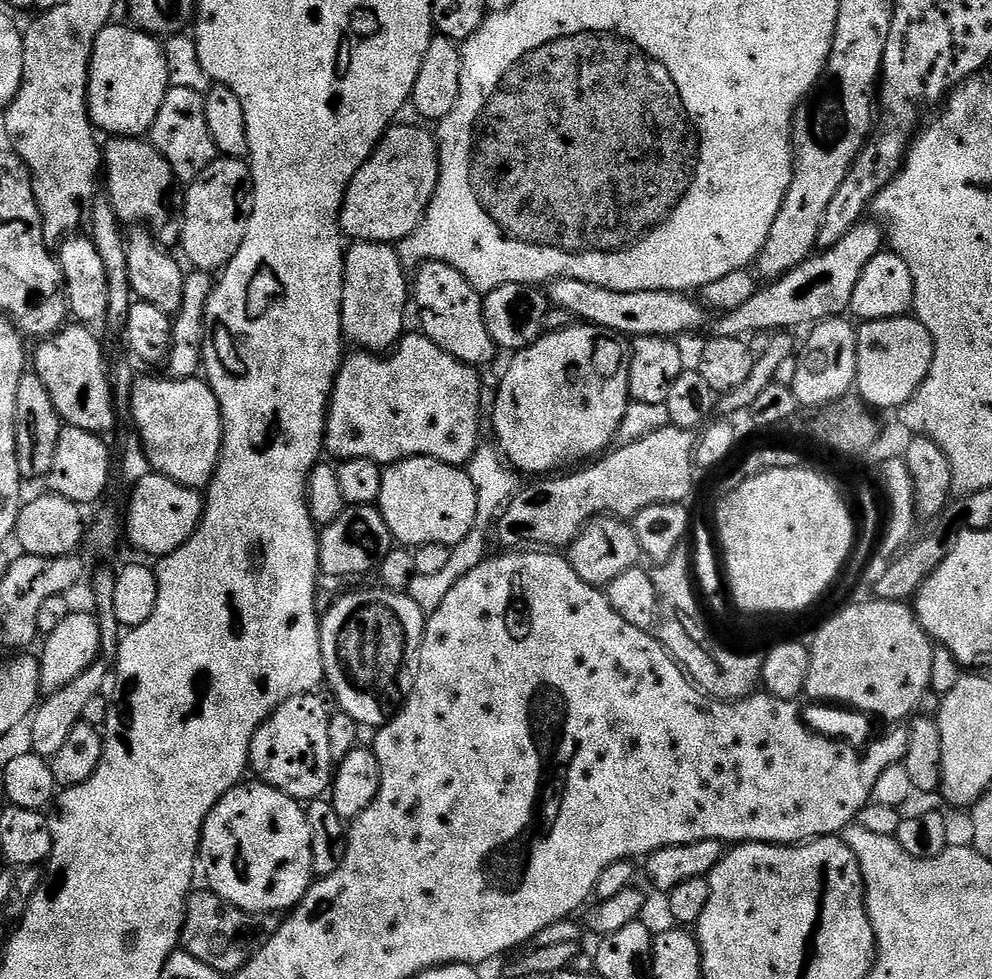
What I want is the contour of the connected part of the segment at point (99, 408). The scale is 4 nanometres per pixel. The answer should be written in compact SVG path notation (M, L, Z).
M79 322L69 323L55 336L41 339L34 352L34 371L46 386L54 410L67 427L97 434L115 429L116 411L113 408L112 382L109 361L104 361L104 348L91 327Z

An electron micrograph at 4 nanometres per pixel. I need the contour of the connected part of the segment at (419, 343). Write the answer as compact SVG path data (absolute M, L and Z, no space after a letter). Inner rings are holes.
M405 334L400 337L399 345L387 354L373 354L363 350L356 350L345 355L341 366L340 373L336 375L336 389L332 392L332 403L328 406L328 428L324 431L324 442L326 445L327 455L336 456L337 461L353 460L354 458L366 458L373 460L374 463L381 466L397 464L399 460L409 460L415 456L433 456L436 460L441 460L447 464L457 466L467 465L471 460L477 448L481 447L480 440L480 376L475 367L470 364L464 364L458 358L446 354L436 343L423 334Z

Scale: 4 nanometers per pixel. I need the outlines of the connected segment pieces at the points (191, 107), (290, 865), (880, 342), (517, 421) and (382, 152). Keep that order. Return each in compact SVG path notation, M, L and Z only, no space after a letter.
M169 87L166 98L162 98L162 106L158 110L158 118L154 118L152 123L150 143L160 151L162 158L166 158L166 162L170 162L177 180L181 182L196 180L198 174L202 174L202 170L206 170L206 166L210 166L218 158L218 153L214 146L214 138L210 138L210 125L206 122L204 93Z
M241 782L227 792L210 810L200 835L199 863L202 876L208 879L207 887L217 892L226 903L247 912L287 913L295 909L300 899L314 883L314 854L310 840L310 822L305 805L287 796L285 792L271 788L263 782Z
M911 315L895 316L889 320L866 320L859 325L856 334L856 345L858 346L858 370L856 371L856 382L854 385L855 391L858 393L860 399L865 404L871 406L873 409L878 408L892 408L892 410L899 410L902 405L910 399L918 390L918 386L922 386L922 382L926 378L926 374L930 370L930 362L934 358L934 346L932 345L932 339L930 334L926 330L926 326L922 326L919 320L913 318Z
M583 322L573 323L571 328L557 332L545 331L539 340L515 353L500 380L496 405L492 408L495 443L505 461L520 474L552 474L560 470L555 468L571 460L587 461L599 457L613 443L611 440L617 439L620 423L630 403L628 379L631 353L629 337L609 328L599 328L597 324Z
M393 123L384 133L384 137L376 143L376 149L370 158L354 174L350 186L346 190L344 205L340 211L340 230L349 241L359 242L369 240L379 244L395 245L401 240L408 239L412 231L424 220L424 213L436 193L440 177L440 145L431 131L427 132L419 123Z

